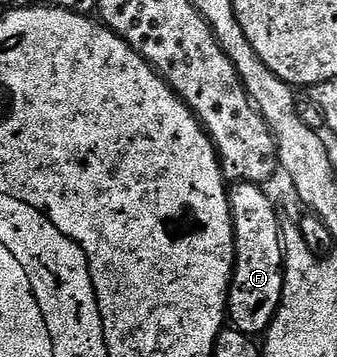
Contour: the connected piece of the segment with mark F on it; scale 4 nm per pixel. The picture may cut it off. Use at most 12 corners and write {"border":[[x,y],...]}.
{"border":[[260,185],[229,189],[232,328],[268,333],[285,282],[282,214]]}

